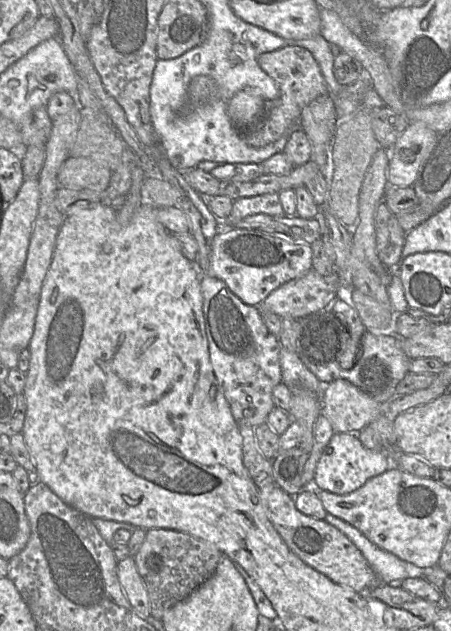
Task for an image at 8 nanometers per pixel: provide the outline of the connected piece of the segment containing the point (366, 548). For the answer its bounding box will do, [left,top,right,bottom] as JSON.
[324,513,427,584]

